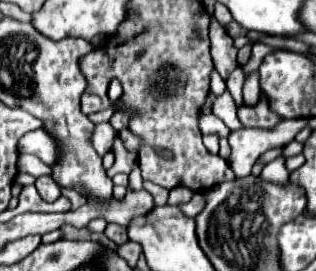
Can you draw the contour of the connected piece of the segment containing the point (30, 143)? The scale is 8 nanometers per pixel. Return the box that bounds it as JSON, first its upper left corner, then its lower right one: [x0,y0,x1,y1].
[18,129,58,165]

